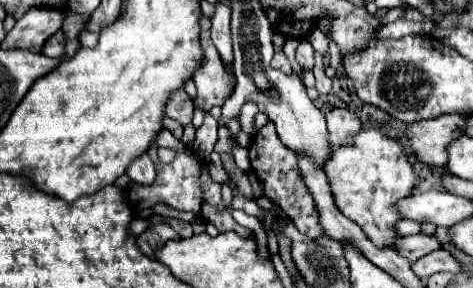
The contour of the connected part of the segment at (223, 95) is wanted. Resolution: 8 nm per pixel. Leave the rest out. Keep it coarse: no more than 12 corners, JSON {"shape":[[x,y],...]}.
{"shape":[[202,17],[204,65],[196,71],[198,109],[224,105],[234,77]]}

